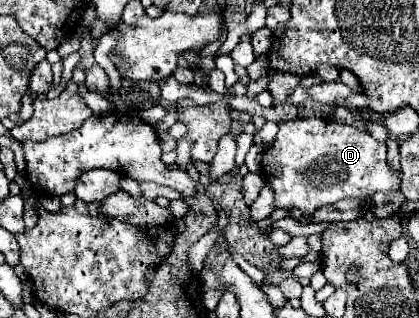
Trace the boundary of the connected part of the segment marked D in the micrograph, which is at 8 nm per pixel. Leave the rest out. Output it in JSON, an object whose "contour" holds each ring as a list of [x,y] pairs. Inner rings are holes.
{"contour":[[[333,118],[279,122],[279,134],[265,150],[261,166],[265,180],[275,190],[275,206],[299,208],[303,216],[343,198],[369,198],[377,192],[395,194],[401,188],[401,174],[387,164],[385,142]]]}

